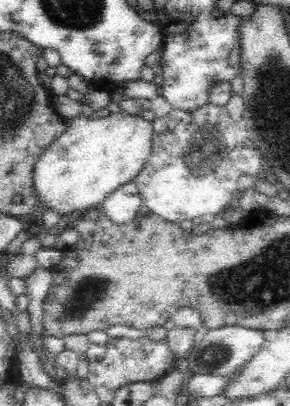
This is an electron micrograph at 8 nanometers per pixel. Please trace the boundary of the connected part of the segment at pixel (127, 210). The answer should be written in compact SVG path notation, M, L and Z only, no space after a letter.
M129 182L112 191L101 203L103 213L117 224L131 221L142 205L136 183Z

